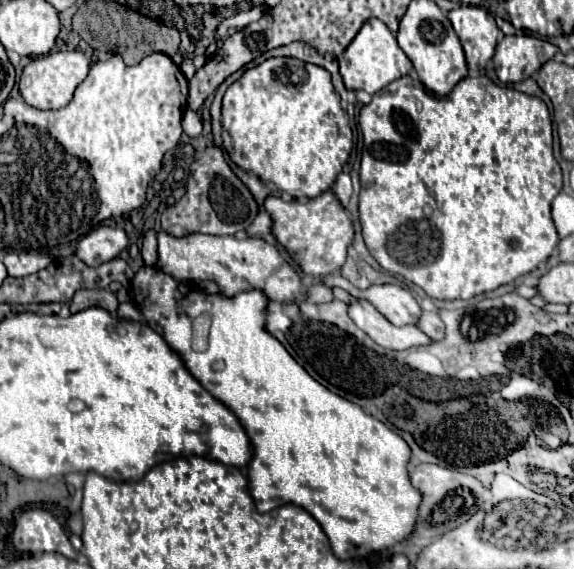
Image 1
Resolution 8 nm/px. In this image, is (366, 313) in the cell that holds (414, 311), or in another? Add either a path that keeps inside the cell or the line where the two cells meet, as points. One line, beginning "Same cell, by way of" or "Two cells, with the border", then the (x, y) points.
Two cells, with the border (358, 298), (369, 301), (381, 315), (385, 316), (385, 319), (388, 319), (397, 327), (404, 327), (405, 325), (418, 326)

